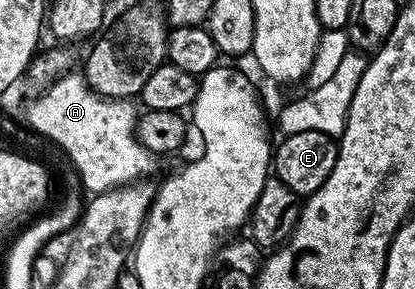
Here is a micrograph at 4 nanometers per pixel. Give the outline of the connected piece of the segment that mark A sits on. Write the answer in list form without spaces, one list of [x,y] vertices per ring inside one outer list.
[[[77,72],[66,74],[35,97],[27,108],[28,127],[63,148],[86,191],[101,193],[149,176],[156,159],[137,141],[139,110],[134,101],[98,95]]]

